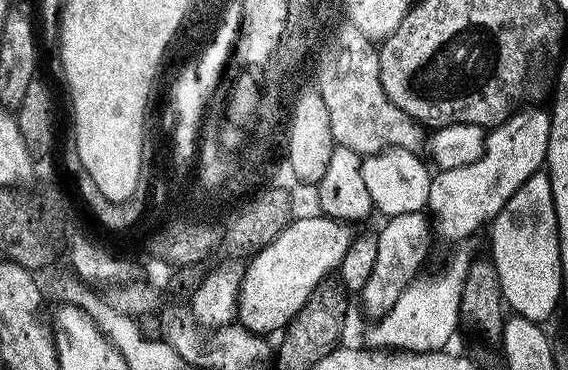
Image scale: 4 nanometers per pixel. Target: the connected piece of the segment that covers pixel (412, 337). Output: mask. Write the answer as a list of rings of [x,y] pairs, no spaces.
[[[469,244],[462,245],[459,249],[460,252],[452,256],[443,272],[431,275],[422,273],[407,285],[394,308],[370,328],[367,334],[370,347],[377,350],[419,352],[423,347],[443,350],[450,345],[448,343],[452,340],[458,324],[461,324],[463,288],[467,282],[469,268],[477,256]]]

